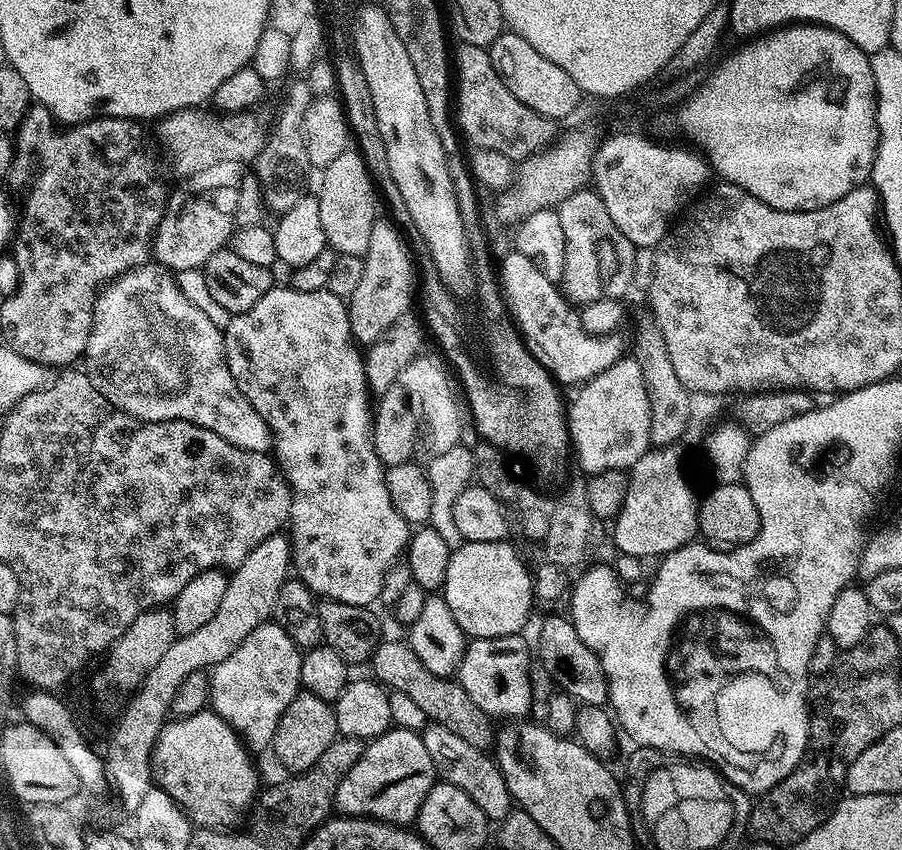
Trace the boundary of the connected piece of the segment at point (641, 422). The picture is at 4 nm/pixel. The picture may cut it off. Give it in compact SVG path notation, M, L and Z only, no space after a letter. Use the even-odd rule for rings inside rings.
M631 358L618 359L609 368L593 376L577 392L580 393L576 401L570 404L566 412L575 459L580 459L581 466L588 474L615 468L631 469L632 464L638 462L638 458L642 458L642 454L650 447L650 402L642 382L642 370L638 370L638 362Z

